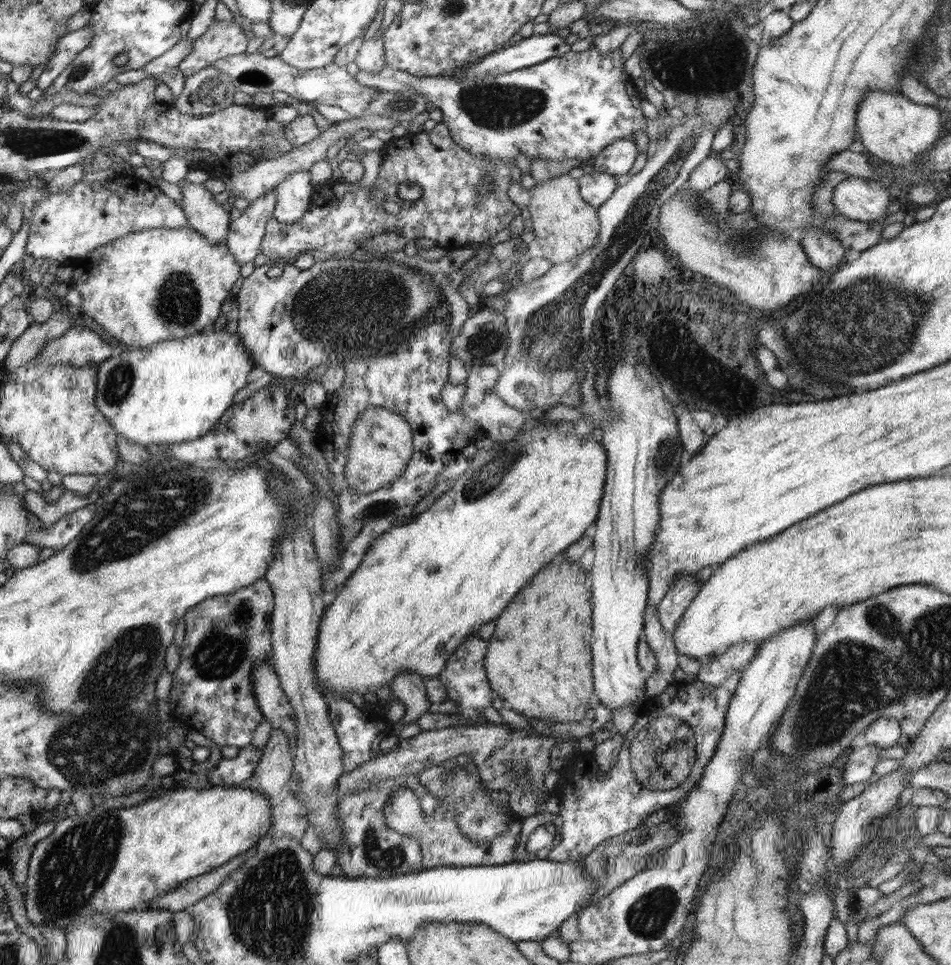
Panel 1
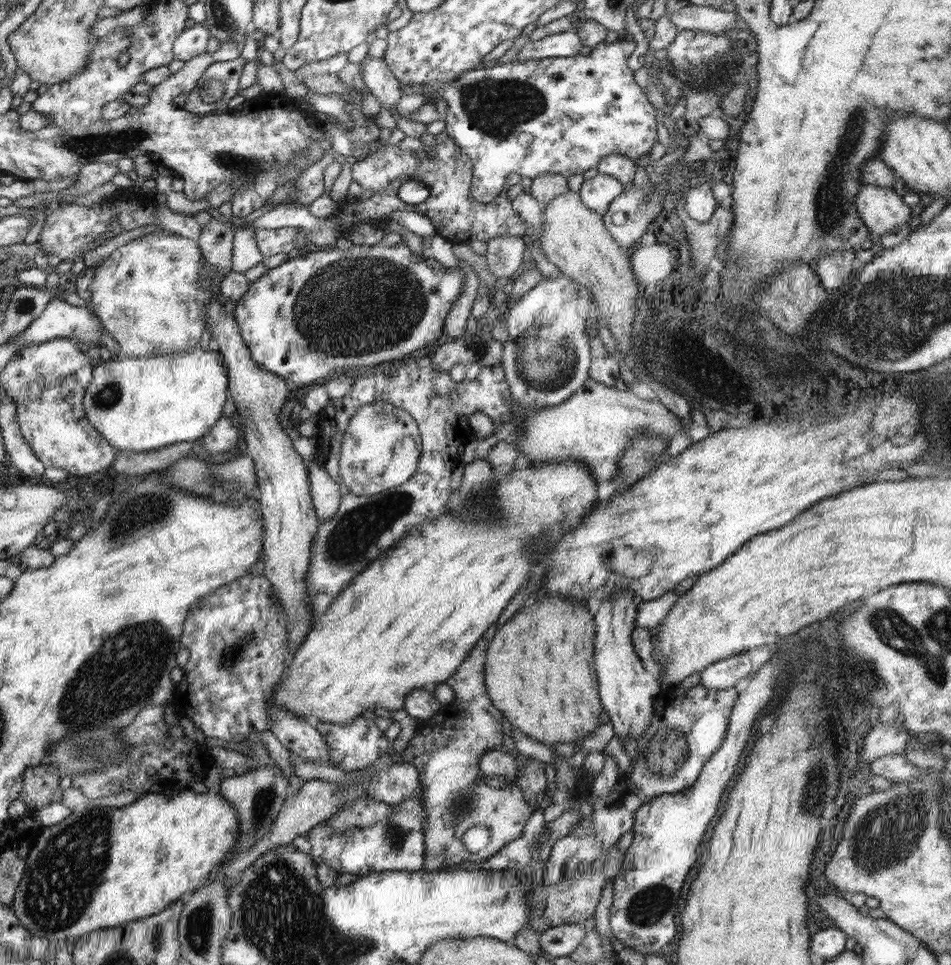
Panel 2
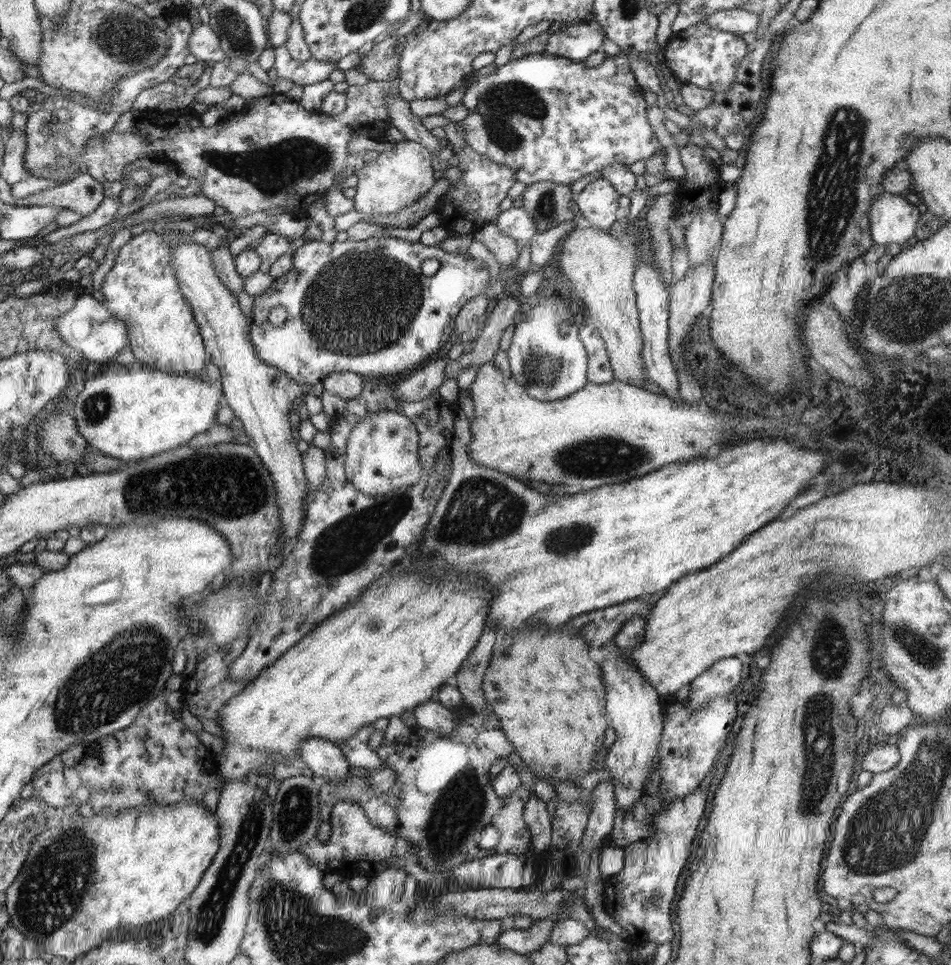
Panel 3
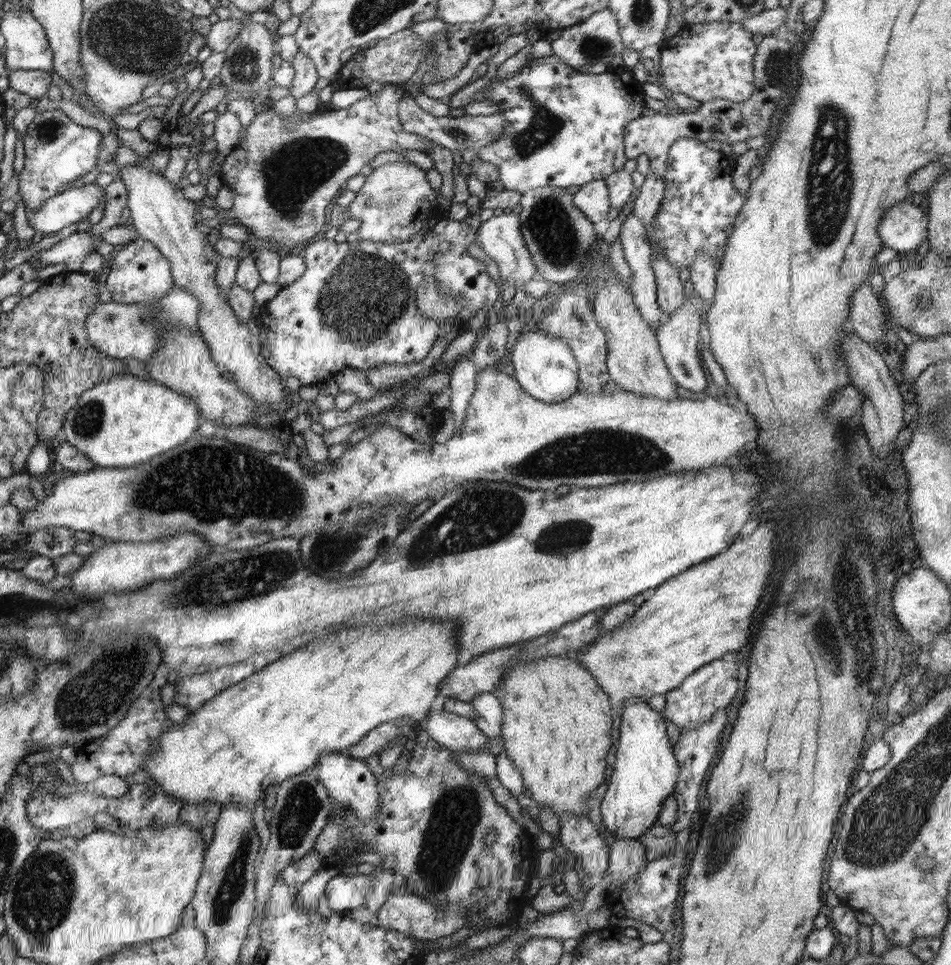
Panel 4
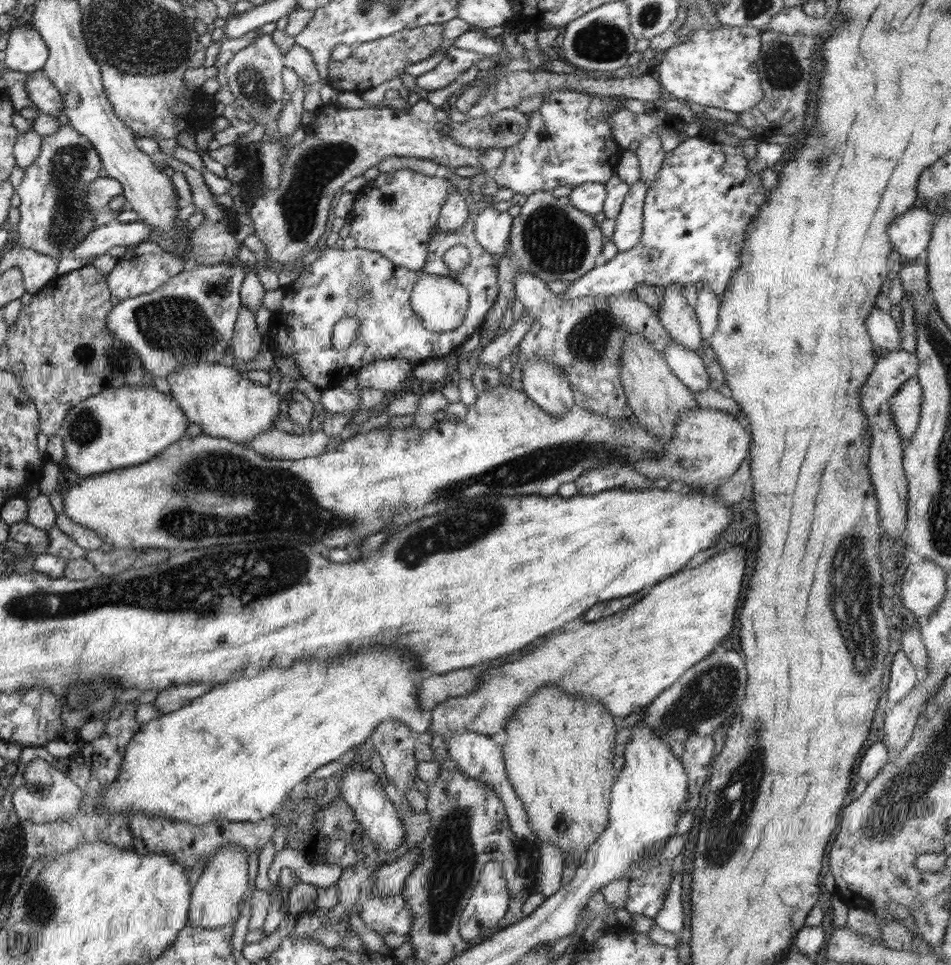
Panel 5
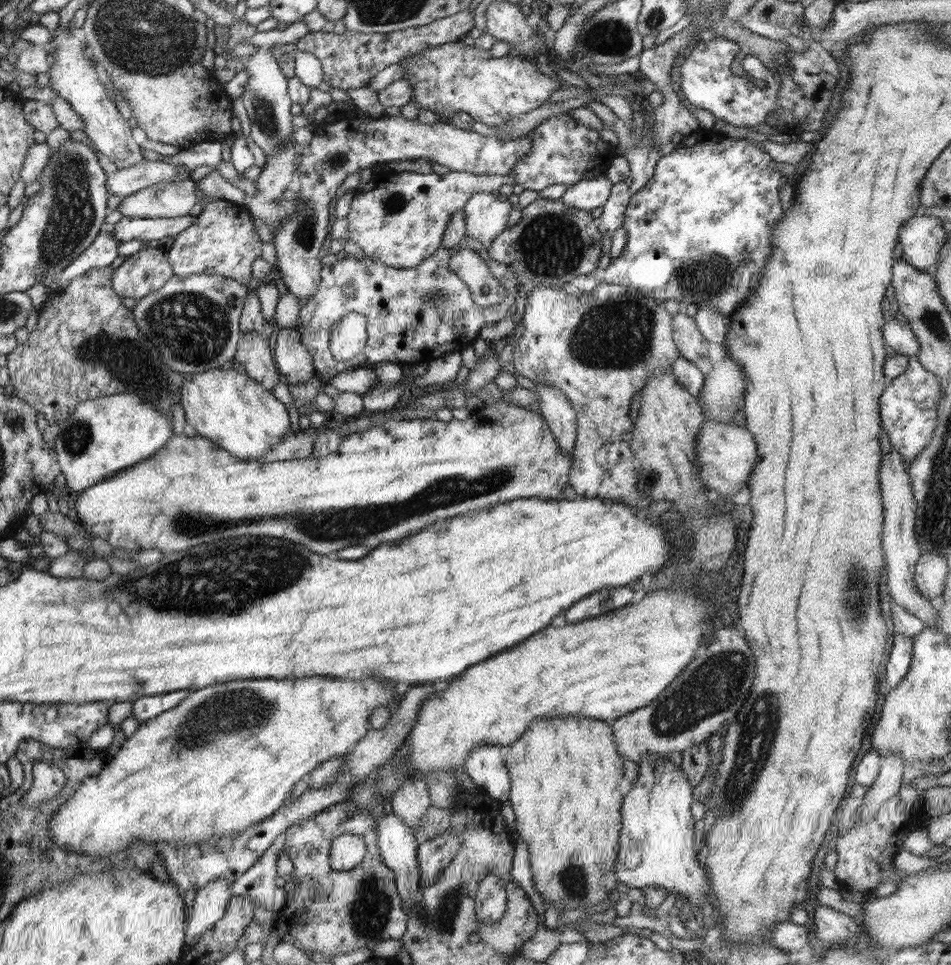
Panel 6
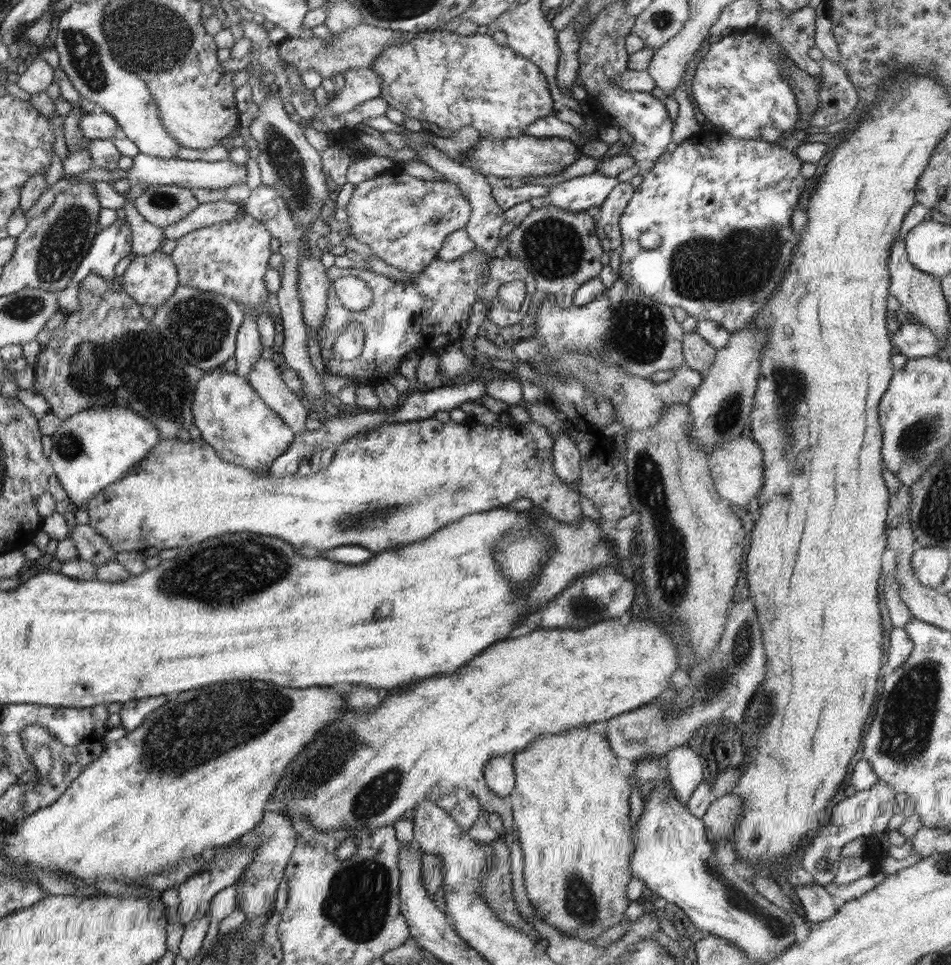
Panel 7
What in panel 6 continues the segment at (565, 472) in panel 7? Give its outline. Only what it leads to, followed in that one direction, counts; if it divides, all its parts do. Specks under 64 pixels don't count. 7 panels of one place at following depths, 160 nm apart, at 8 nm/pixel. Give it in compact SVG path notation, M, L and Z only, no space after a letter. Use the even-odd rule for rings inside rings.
M537 384L540 401L538 414L550 427L562 454L568 454L575 447L577 437L576 412L571 402L557 388Z

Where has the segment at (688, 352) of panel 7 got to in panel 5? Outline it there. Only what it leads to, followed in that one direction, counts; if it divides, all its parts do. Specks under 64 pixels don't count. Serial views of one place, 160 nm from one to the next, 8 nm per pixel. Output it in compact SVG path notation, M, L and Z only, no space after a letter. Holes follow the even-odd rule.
M668 285L659 289L662 293L662 306L658 310L660 323L678 345L700 354L706 340L701 336L701 330L695 314L685 297L684 288L678 285Z

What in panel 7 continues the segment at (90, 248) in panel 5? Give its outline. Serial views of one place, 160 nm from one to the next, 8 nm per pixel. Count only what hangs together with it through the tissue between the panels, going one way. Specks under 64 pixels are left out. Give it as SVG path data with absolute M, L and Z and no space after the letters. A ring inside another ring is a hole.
M228 201L200 203L188 216L176 224L163 228L163 231L166 239L178 241L181 236L204 228L204 226L238 220L245 214L247 214L245 208L238 203Z

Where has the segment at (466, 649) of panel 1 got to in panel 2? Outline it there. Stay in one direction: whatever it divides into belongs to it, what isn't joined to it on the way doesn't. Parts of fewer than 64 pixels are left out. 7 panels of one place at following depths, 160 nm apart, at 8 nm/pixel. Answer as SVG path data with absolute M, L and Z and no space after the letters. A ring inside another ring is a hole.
M495 626L490 627L485 635L474 645L470 654L464 659L464 662L456 669L456 672L445 683L453 688L455 697L454 704L456 710L452 710L450 716L458 718L458 734L448 735L442 732L428 731L427 723L421 722L417 726L415 736L407 743L406 748L402 750L404 763L410 764L416 768L420 776L420 799L424 805L424 870L440 871L454 867L463 862L474 862L476 858L482 861L487 861L494 852L503 849L512 840L517 840L522 836L524 826L528 823L528 819L532 817L533 809L528 806L528 802L524 802L524 794L520 789L509 787L507 789L494 789L485 784L482 780L482 775L478 768L478 760L486 752L498 750L502 745L502 717L503 714L498 710L489 699L485 684L485 658L488 645L492 637L497 631ZM474 826L484 826L492 832L492 842L496 840L494 848L488 846L488 852L492 854L477 854L466 850L462 842L462 836L466 830L474 828Z

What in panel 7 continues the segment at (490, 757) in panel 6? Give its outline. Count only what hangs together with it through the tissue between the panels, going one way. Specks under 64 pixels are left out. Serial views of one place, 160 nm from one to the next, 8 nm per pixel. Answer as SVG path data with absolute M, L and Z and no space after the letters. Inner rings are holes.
M512 753L504 757L492 757L484 765L483 782L500 798L508 797L514 791L516 778L512 768Z

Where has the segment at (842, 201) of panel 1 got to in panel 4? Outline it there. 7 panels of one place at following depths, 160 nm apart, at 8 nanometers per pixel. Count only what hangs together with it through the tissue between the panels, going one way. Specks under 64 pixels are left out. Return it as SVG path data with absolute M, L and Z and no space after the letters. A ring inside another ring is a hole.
M899 202L885 210L878 225L883 246L906 253L927 240L929 216L910 202Z

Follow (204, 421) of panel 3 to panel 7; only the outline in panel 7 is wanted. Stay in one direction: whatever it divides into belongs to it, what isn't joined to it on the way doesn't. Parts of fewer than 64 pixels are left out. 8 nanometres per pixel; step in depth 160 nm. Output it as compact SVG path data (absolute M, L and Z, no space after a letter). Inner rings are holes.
M84 410L62 422L58 432L50 437L48 453L71 507L80 508L108 485L127 476L134 464L143 461L160 440L158 430L134 410Z

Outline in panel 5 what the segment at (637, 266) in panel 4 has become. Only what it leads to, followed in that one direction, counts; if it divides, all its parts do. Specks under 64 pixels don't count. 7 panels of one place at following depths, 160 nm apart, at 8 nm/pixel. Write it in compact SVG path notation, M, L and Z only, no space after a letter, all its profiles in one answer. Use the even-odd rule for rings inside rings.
M639 179L629 186L621 211L615 218L612 242L620 252L630 250L640 242L643 223L643 204L649 184Z

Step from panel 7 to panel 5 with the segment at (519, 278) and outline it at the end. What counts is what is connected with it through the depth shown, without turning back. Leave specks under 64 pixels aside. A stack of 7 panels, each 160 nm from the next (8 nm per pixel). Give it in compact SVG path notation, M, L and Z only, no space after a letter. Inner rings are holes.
M469 217L467 223L456 232L436 232L431 242L428 243L428 254L425 265L419 271L411 271L401 266L396 266L380 253L364 250L358 247L354 249L337 249L336 247L319 248L319 257L302 270L302 274L287 289L282 301L282 309L272 313L268 334L269 350L275 356L286 356L296 359L297 367L301 370L301 378L312 382L318 389L328 389L338 381L346 379L351 374L356 374L363 366L388 358L402 358L410 361L417 367L432 358L442 358L452 355L460 349L466 339L476 332L481 324L485 322L488 312L494 307L499 296L499 285L497 284L497 260L490 251L487 251L477 240L474 234L474 223ZM462 245L471 252L471 261L466 268L458 273L450 270L443 261L444 253L451 246ZM420 275L448 276L456 279L468 290L469 306L463 323L454 330L448 332L429 331L423 319L410 307L410 297L414 286ZM342 318L356 318L358 330L354 342L346 350L336 351L332 345L332 331Z

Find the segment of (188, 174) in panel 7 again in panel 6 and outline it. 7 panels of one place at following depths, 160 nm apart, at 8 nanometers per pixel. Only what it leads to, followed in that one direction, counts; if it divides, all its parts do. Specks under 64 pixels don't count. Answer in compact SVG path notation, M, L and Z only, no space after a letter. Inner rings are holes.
M144 159L134 166L117 169L108 177L108 191L123 198L130 196L143 188L153 184L166 182L167 180L178 181L177 169L164 159L152 161Z

